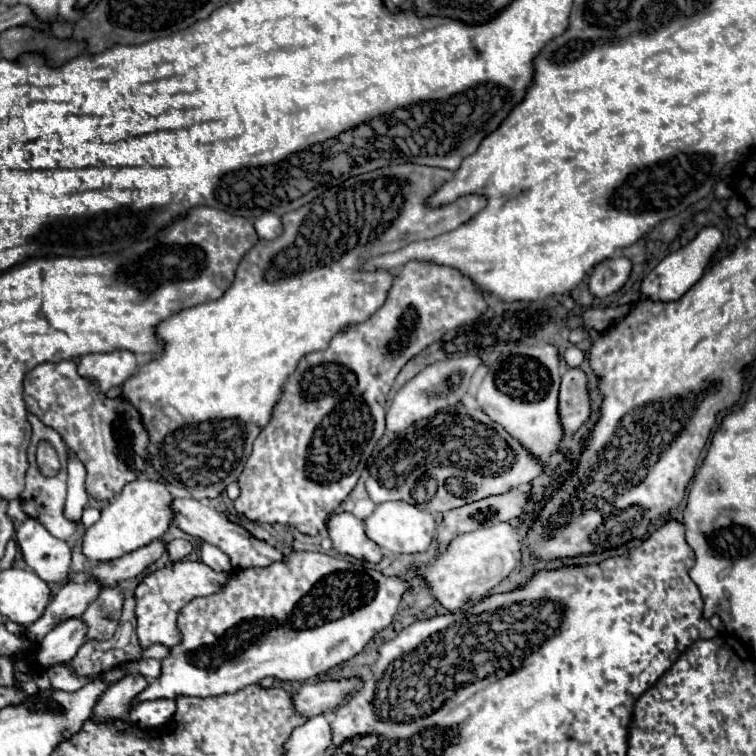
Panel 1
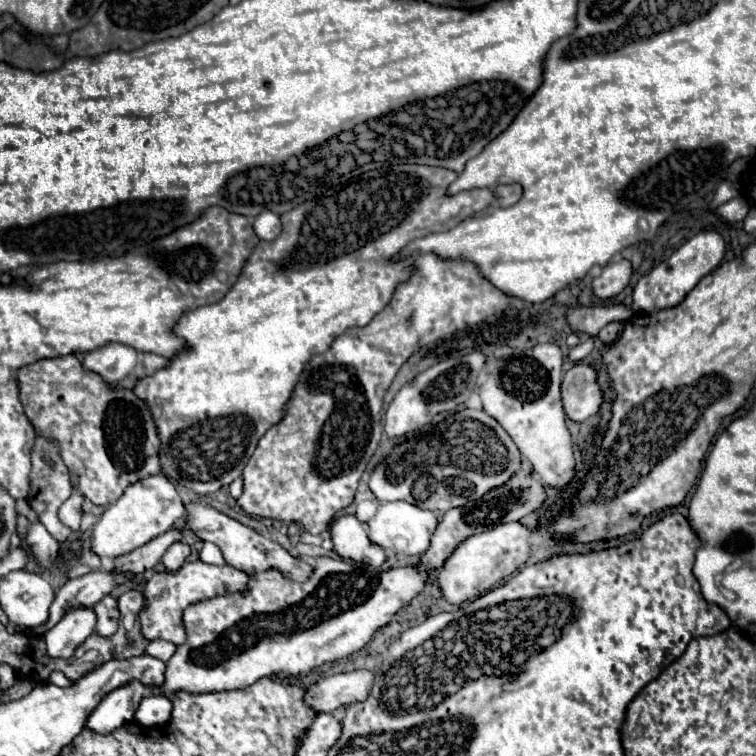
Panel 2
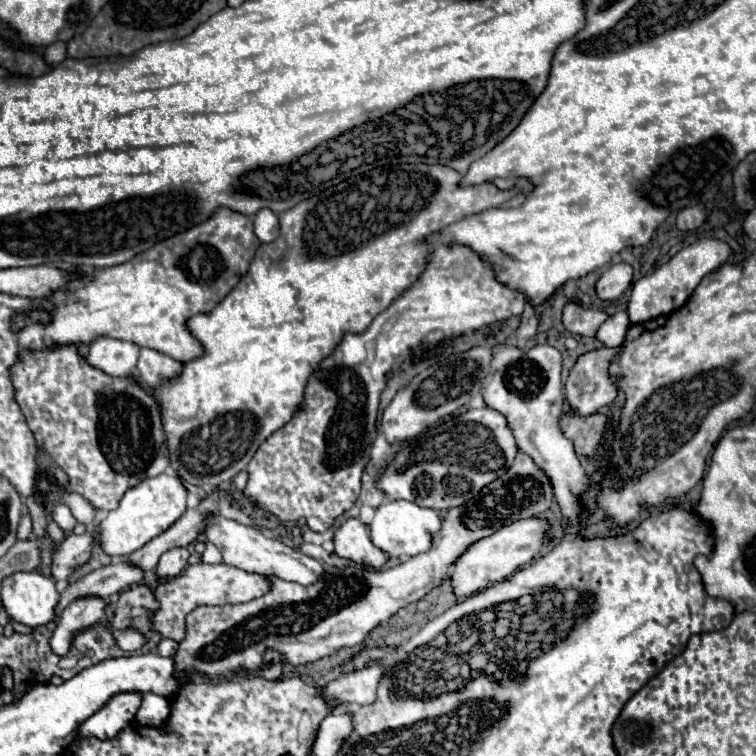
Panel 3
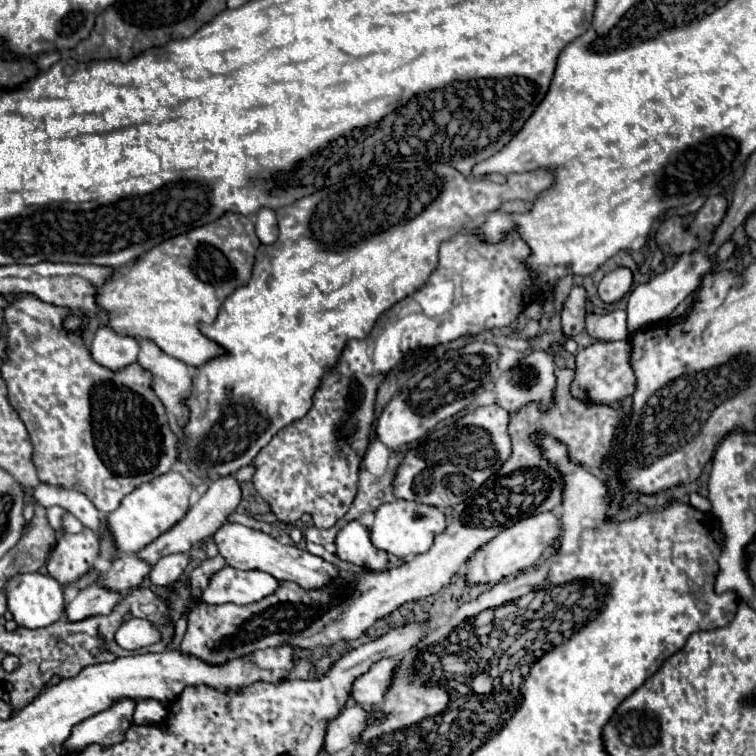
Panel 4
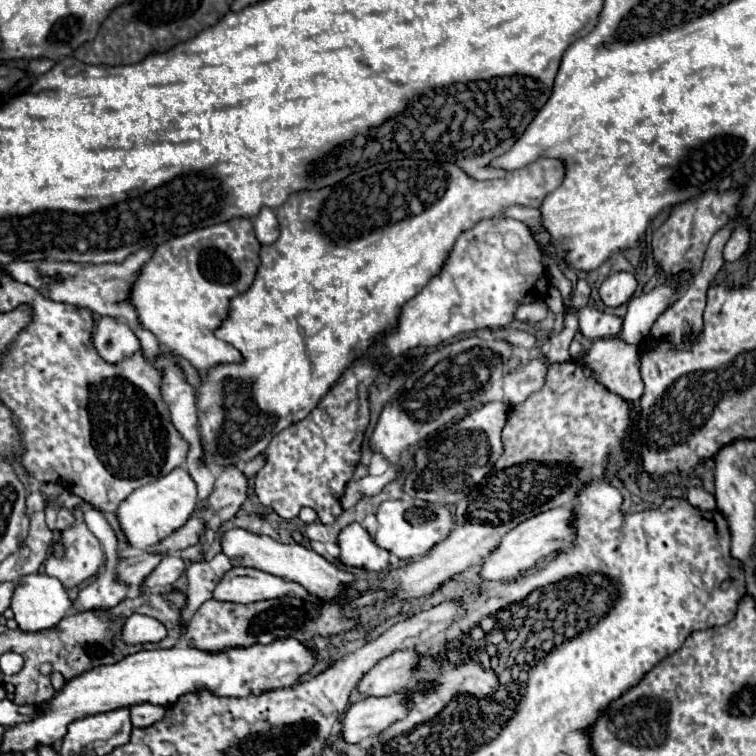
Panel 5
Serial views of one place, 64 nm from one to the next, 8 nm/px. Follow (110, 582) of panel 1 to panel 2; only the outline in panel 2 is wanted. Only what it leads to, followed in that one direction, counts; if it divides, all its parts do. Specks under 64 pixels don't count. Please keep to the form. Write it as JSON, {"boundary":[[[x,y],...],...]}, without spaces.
{"boundary":[[[184,524],[174,526],[168,532],[156,536],[154,540],[150,540],[148,544],[144,544],[144,546],[140,546],[140,548],[136,548],[136,550],[120,556],[120,558],[116,558],[116,570],[118,572],[128,572],[128,574],[134,574],[134,576],[144,574],[146,570],[152,570],[160,562],[162,554],[166,552],[166,548],[170,544],[182,542],[184,530],[186,530]]]}

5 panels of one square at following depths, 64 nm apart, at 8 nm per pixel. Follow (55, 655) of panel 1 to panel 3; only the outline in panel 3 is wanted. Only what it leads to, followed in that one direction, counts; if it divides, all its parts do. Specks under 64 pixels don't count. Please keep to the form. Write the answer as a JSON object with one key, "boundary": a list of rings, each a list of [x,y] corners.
{"boundary":[[[82,596],[72,600],[64,612],[60,614],[60,622],[56,632],[52,634],[50,646],[58,656],[64,656],[70,648],[72,636],[80,632],[82,628],[88,628],[100,620],[106,618],[104,608],[110,604],[110,600],[100,596]]]}

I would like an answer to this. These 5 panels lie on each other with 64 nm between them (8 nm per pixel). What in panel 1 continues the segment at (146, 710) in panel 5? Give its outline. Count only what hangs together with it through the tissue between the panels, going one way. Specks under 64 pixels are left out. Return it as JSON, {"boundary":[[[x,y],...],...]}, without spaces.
{"boundary":[[[146,700],[138,702],[130,710],[130,720],[142,728],[156,728],[162,726],[172,718],[172,712],[176,712],[176,702],[174,700]]]}

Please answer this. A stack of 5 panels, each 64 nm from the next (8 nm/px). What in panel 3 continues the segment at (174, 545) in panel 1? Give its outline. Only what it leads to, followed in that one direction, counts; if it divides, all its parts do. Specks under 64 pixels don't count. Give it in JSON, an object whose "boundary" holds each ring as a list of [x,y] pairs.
{"boundary":[[[172,548],[168,550],[158,566],[156,566],[156,576],[158,580],[170,580],[182,574],[182,570],[188,566],[188,550],[186,548]]]}

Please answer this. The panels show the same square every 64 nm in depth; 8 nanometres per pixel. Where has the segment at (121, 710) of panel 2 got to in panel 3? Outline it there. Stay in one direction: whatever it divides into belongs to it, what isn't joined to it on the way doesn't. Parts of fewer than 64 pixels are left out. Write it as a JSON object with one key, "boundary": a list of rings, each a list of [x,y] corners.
{"boundary":[[[140,692],[116,694],[104,708],[100,708],[96,714],[92,714],[86,722],[80,724],[78,738],[116,738],[134,720],[136,710],[140,708],[140,700]]]}

